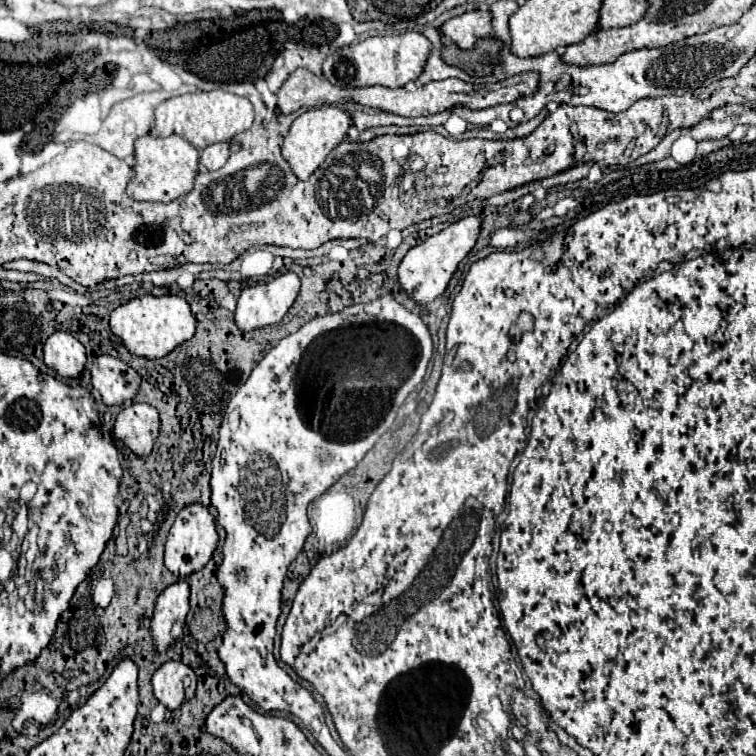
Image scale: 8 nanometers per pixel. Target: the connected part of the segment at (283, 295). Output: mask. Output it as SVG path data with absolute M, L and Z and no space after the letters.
M285 272L271 282L243 288L235 310L237 326L249 332L279 322L293 306L299 286L299 276L295 272Z

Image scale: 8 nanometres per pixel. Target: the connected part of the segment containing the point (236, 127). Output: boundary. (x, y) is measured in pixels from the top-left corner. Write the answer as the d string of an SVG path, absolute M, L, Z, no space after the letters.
M211 90L211 92L193 92L161 102L155 110L155 132L159 136L179 134L191 142L197 150L203 150L215 142L229 142L233 136L245 132L253 124L253 106L247 98Z

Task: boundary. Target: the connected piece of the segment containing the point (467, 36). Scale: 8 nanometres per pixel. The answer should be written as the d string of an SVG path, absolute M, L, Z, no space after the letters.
M481 10L465 12L461 16L455 16L443 22L439 30L445 38L455 42L459 48L467 50L467 48L473 48L475 40L487 38L491 34L491 14Z

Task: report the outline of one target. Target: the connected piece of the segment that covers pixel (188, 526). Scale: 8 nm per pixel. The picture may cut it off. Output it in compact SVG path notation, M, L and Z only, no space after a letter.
M191 504L183 508L175 524L169 530L167 542L165 542L165 566L179 578L185 578L197 570L201 570L213 556L217 548L217 530L215 530L215 518L203 504Z

